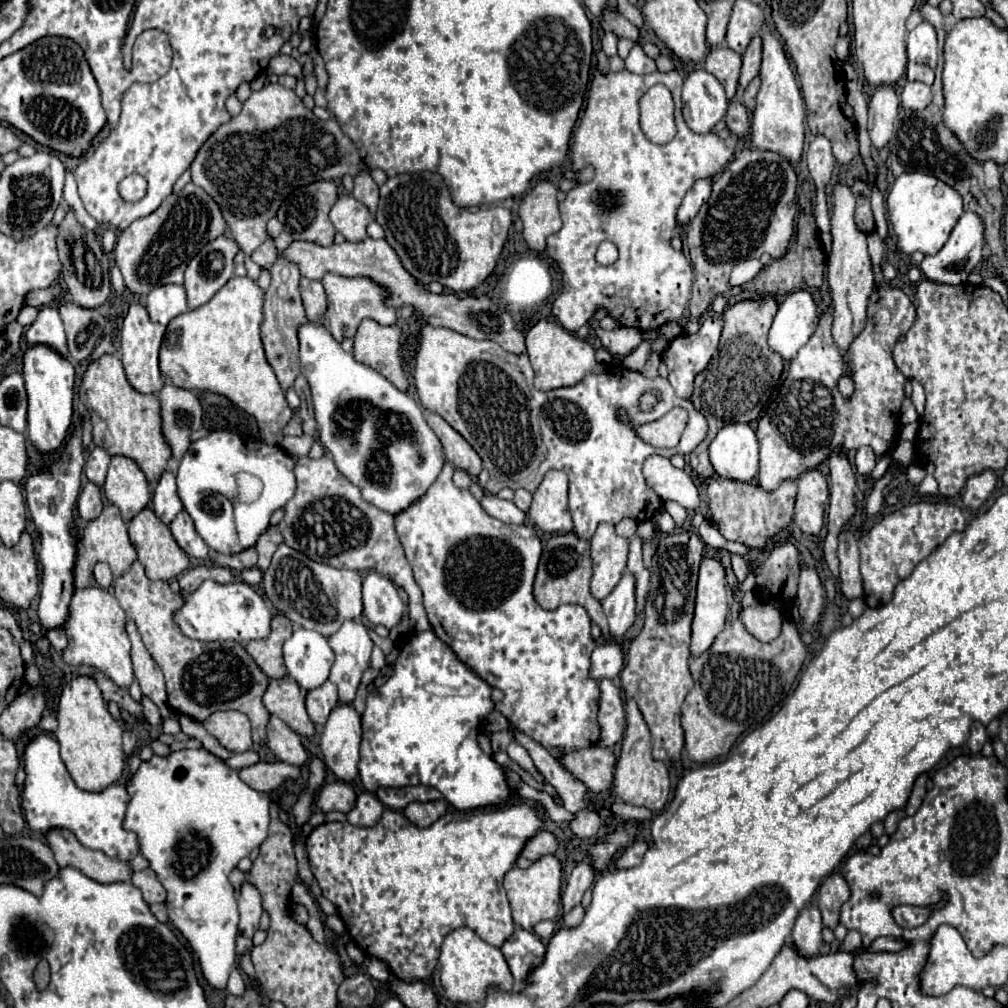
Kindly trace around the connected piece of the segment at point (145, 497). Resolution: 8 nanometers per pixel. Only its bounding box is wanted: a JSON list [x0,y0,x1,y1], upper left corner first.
[103,456,151,522]

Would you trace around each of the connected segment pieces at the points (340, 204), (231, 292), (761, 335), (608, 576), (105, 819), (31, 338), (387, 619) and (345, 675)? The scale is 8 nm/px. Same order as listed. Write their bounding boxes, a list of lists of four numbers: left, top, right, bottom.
[[329,194,373,242],[159,276,291,446],[689,298,783,478],[589,524,627,600],[21,732,139,860],[25,306,69,358],[363,570,405,628],[327,620,373,704]]

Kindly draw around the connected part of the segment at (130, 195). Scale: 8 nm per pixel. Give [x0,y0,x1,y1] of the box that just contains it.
[123,184,147,202]

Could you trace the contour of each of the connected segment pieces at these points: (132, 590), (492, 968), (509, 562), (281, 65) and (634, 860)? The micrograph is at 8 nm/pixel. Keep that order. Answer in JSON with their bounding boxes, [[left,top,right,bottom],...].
[[113,562,271,744],[439,928,513,1004],[395,462,599,752],[267,54,301,78],[615,840,647,868]]

